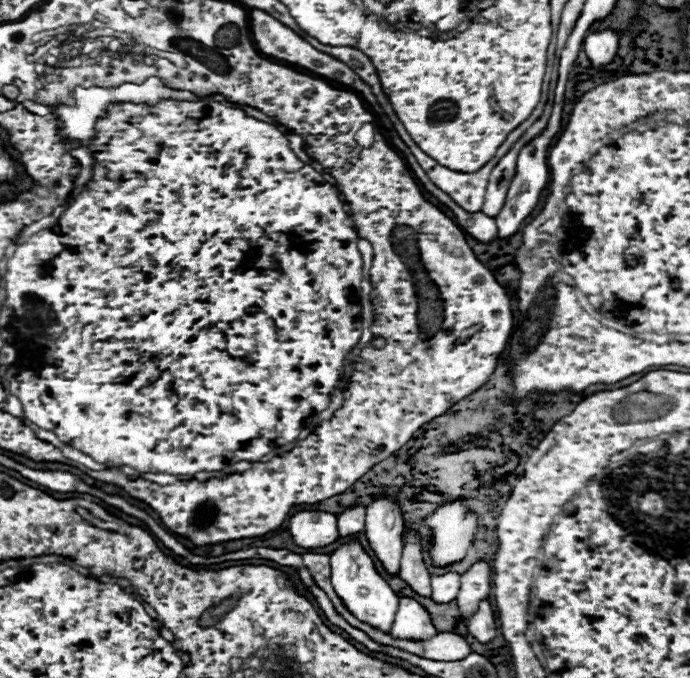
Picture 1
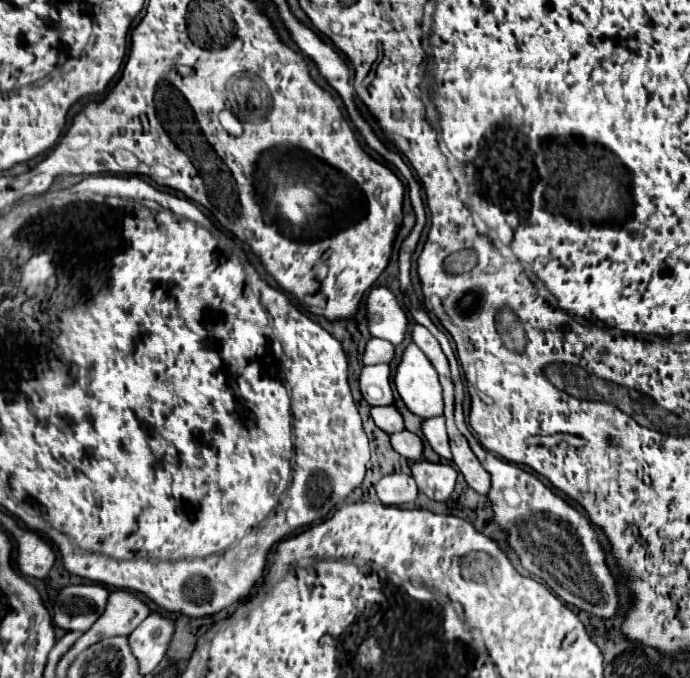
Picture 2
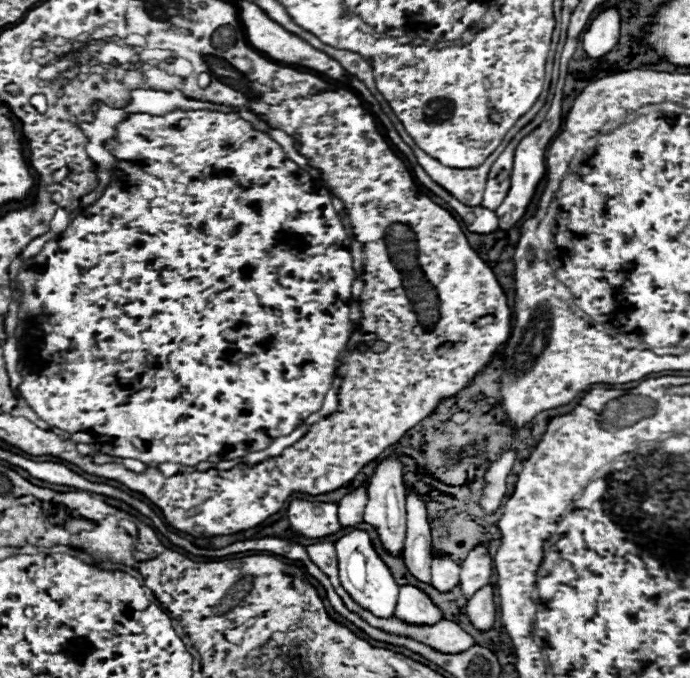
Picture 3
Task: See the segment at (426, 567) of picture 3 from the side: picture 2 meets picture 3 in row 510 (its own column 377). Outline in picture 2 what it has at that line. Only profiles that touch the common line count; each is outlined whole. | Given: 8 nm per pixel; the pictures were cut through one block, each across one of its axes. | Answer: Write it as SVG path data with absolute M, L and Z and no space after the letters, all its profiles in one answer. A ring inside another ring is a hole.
M376 406L370 410L372 420L378 428L382 428L386 434L394 434L404 430L404 420L400 416L400 412L396 410L396 406Z

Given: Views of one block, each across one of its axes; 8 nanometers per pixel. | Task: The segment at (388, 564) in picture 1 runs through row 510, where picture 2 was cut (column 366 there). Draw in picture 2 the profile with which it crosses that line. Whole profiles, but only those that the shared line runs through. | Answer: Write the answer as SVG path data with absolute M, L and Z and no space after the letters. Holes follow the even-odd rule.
M376 364L364 366L358 376L360 392L370 406L390 406L394 402L390 388L390 366Z

